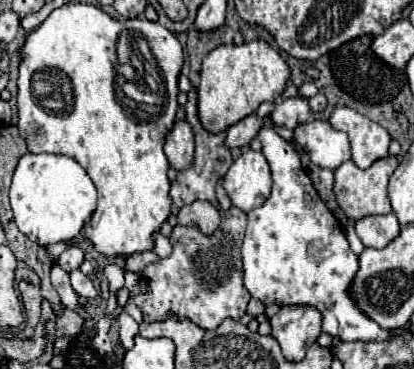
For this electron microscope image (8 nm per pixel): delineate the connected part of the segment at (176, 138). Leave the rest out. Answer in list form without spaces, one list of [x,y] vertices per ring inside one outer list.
[[[181,119],[175,121],[173,129],[167,133],[165,139],[165,155],[175,169],[187,169],[193,161],[193,129],[191,125]]]

